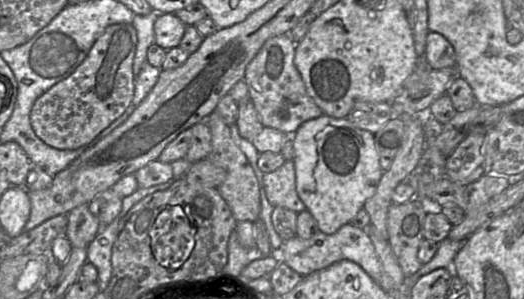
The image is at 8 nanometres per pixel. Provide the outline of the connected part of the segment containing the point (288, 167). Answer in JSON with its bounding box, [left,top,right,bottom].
[263,160,306,213]

